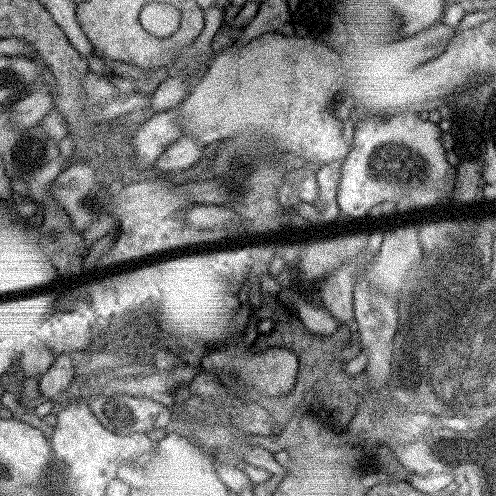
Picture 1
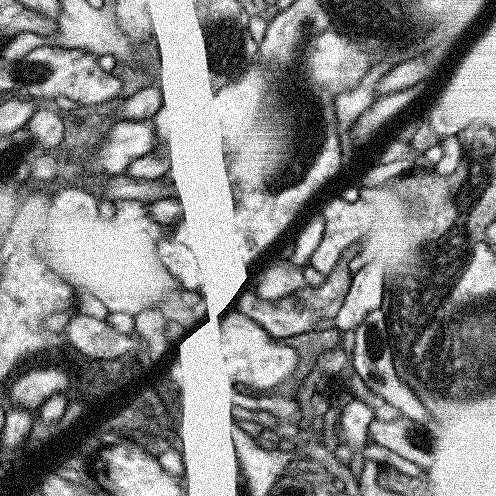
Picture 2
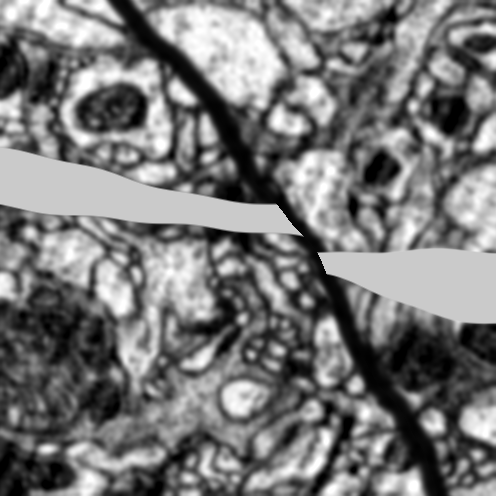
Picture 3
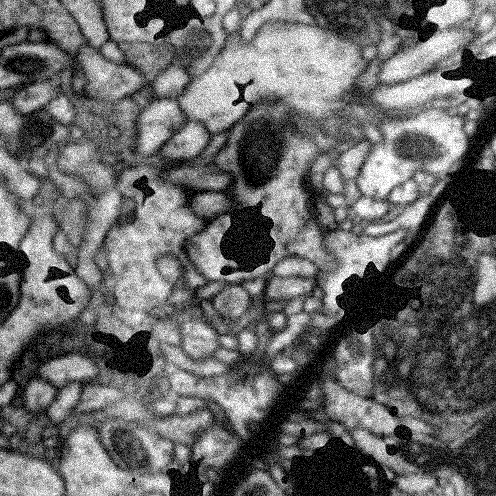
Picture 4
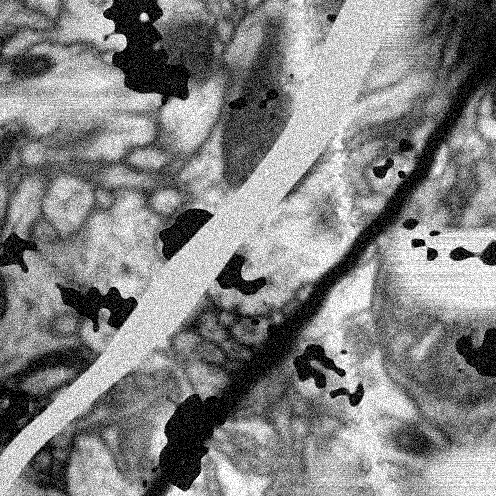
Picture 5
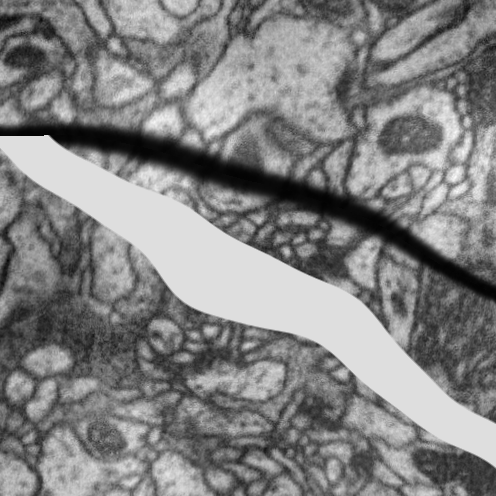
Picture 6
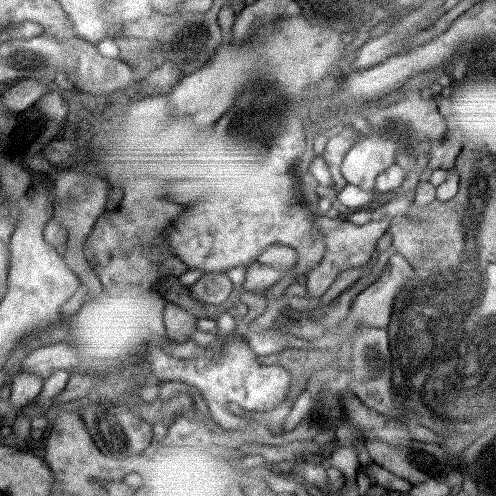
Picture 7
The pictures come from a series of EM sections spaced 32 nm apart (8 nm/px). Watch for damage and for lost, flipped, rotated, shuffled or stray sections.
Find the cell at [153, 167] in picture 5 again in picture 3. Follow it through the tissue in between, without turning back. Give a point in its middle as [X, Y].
[292, 124]

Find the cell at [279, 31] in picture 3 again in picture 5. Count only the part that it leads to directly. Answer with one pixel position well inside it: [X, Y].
[143, 101]

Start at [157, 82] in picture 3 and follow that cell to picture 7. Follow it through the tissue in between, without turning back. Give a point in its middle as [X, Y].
[414, 125]

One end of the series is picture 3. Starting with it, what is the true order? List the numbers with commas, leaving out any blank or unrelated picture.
3, 1, 6, 4, 7, 2, 5

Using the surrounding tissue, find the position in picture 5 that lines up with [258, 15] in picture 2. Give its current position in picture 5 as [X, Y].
[225, 16]

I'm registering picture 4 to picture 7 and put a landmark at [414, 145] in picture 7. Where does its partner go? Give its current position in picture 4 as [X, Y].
[432, 159]

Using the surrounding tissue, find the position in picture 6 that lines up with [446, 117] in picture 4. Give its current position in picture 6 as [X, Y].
[434, 94]

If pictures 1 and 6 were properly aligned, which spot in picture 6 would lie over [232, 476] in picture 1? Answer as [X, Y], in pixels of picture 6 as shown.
[225, 481]

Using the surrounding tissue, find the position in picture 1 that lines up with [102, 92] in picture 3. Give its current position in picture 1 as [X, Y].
[409, 150]

